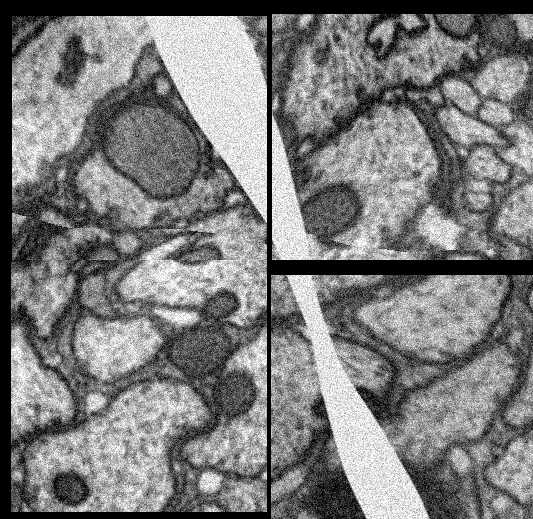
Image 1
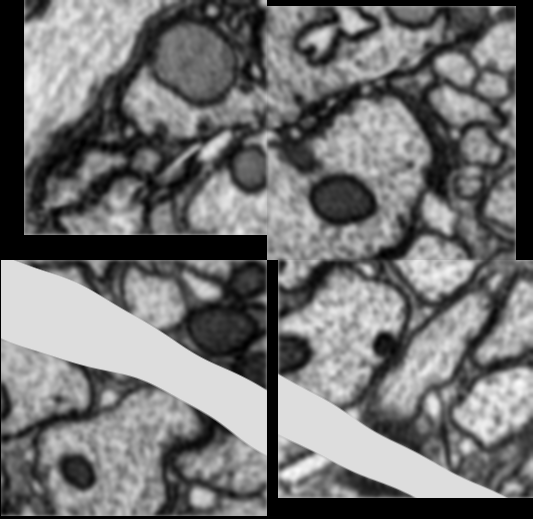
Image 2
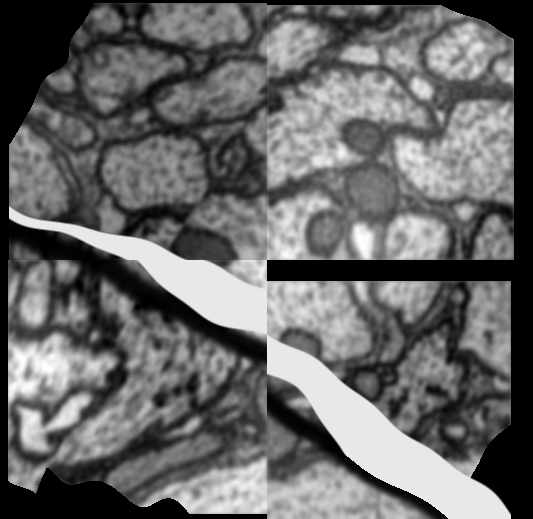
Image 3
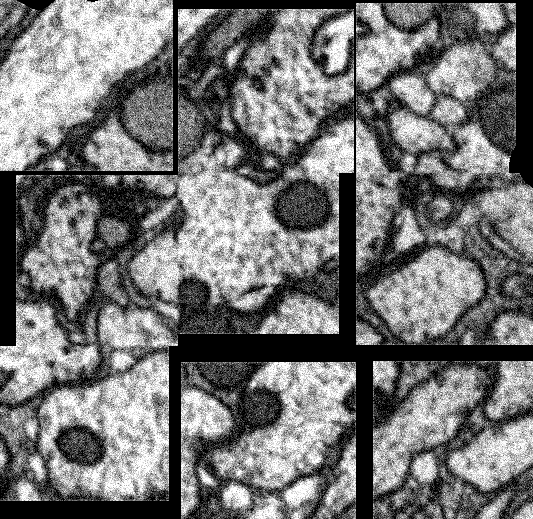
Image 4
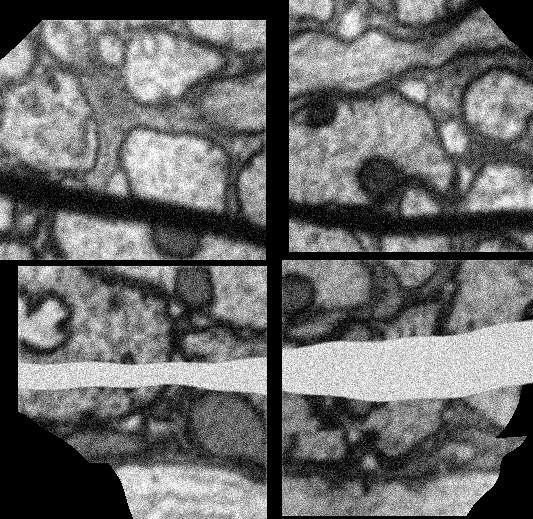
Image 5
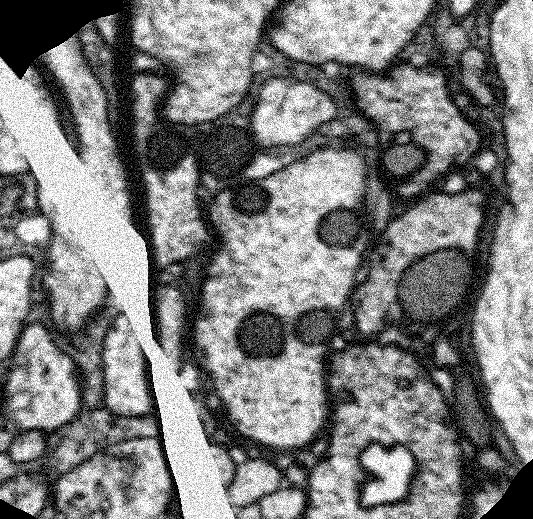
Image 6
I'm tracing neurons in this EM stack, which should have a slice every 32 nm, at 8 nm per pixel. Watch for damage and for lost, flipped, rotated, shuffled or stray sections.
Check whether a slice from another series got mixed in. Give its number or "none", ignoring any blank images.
none

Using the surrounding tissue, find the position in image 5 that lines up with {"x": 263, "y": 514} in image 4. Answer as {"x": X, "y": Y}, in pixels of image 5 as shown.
{"x": 447, "y": 102}

